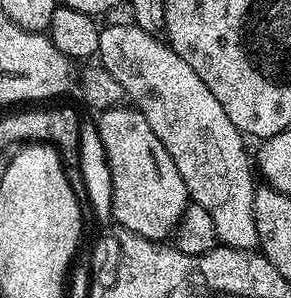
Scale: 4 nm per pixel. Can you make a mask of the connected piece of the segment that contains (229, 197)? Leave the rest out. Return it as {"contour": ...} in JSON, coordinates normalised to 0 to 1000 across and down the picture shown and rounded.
{"contour":[[[460,77],[436,87],[364,84],[344,114],[344,168],[333,195],[344,218],[416,282],[426,319],[440,332],[450,329],[447,346],[471,372],[495,383],[546,477],[574,490],[574,517],[588,517],[601,570],[615,570],[615,597],[629,597],[629,624],[643,624],[653,674],[698,691],[698,705],[725,718],[725,745],[739,745],[749,809],[780,832],[880,836],[887,815],[869,668],[883,631],[876,614],[869,617],[876,564],[863,547],[863,510],[842,500],[845,460],[780,393],[766,356],[753,352],[753,336],[725,315],[725,302],[711,299],[670,235],[601,181],[570,138]]]}

